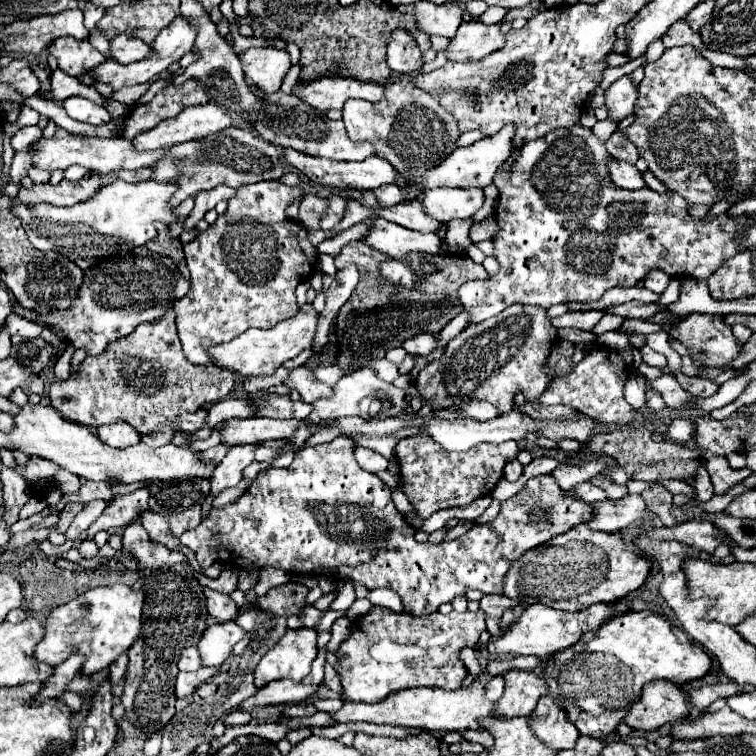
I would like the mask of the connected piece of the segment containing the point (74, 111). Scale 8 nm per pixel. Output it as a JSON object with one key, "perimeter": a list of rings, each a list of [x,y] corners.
{"perimeter":[[[68,98],[62,102],[66,112],[70,114],[72,120],[80,120],[80,122],[88,122],[88,124],[94,124],[94,126],[100,126],[100,124],[106,124],[112,120],[112,116],[98,104],[86,100],[86,98]]]}

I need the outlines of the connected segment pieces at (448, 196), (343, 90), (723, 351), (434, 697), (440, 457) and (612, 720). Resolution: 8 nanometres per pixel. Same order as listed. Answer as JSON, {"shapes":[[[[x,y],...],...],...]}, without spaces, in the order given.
{"shapes":[[[[432,188],[422,196],[422,206],[430,218],[448,224],[450,220],[466,220],[484,204],[484,192],[478,188]]],[[[322,78],[304,88],[292,90],[302,102],[316,110],[342,110],[342,104],[350,98],[362,98],[378,102],[384,96],[384,88],[374,82],[360,82],[356,78]]],[[[690,314],[678,324],[680,340],[690,350],[696,364],[702,366],[726,366],[740,352],[742,346],[730,326],[720,316],[712,314]]],[[[474,680],[466,688],[458,690],[438,690],[438,688],[410,688],[402,692],[390,694],[390,698],[384,698],[378,704],[366,704],[366,702],[344,702],[344,706],[332,714],[336,722],[372,722],[372,724],[390,724],[390,726],[408,726],[408,728],[422,728],[432,732],[464,732],[464,730],[484,730],[480,724],[482,718],[494,716],[494,702],[486,698],[486,688]]],[[[408,436],[396,444],[396,460],[400,464],[400,478],[404,480],[404,494],[414,504],[422,518],[454,506],[468,506],[472,500],[486,496],[502,478],[502,470],[510,460],[518,458],[518,444],[514,440],[504,444],[478,444],[464,452],[446,452],[430,436]]],[[[642,610],[642,612],[626,612],[614,616],[612,622],[604,624],[596,632],[586,632],[578,646],[570,650],[562,650],[554,654],[552,660],[546,662],[544,678],[548,682],[548,692],[558,698],[560,706],[566,708],[570,722],[578,728],[580,734],[592,738],[604,738],[616,730],[622,718],[628,714],[630,706],[640,698],[640,690],[650,680],[672,680],[676,684],[684,684],[696,678],[702,678],[712,668],[712,658],[704,648],[688,638],[688,634],[670,622],[666,616]]]]}

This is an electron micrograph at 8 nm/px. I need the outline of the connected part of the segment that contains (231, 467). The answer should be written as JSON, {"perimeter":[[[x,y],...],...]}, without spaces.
{"perimeter":[[[236,446],[232,448],[226,458],[216,466],[214,474],[210,476],[212,498],[216,498],[222,490],[236,486],[242,480],[242,470],[254,460],[254,446]]]}

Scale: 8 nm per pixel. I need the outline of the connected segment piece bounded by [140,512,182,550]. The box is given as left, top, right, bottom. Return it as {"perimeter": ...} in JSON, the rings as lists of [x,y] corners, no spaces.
{"perimeter":[[[142,512],[140,522],[142,522],[142,526],[148,530],[148,534],[150,534],[150,538],[152,538],[154,542],[164,544],[164,546],[168,546],[168,548],[172,548],[172,544],[176,544],[176,550],[182,550],[182,548],[178,548],[178,546],[180,546],[178,538],[170,534],[170,524],[166,524],[166,520],[164,520],[162,516],[158,516],[158,514],[154,514],[154,512]]]}

